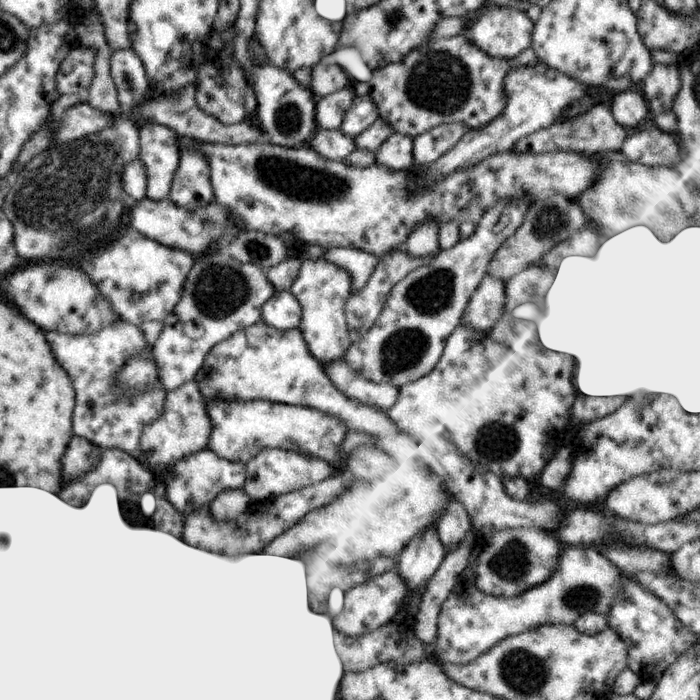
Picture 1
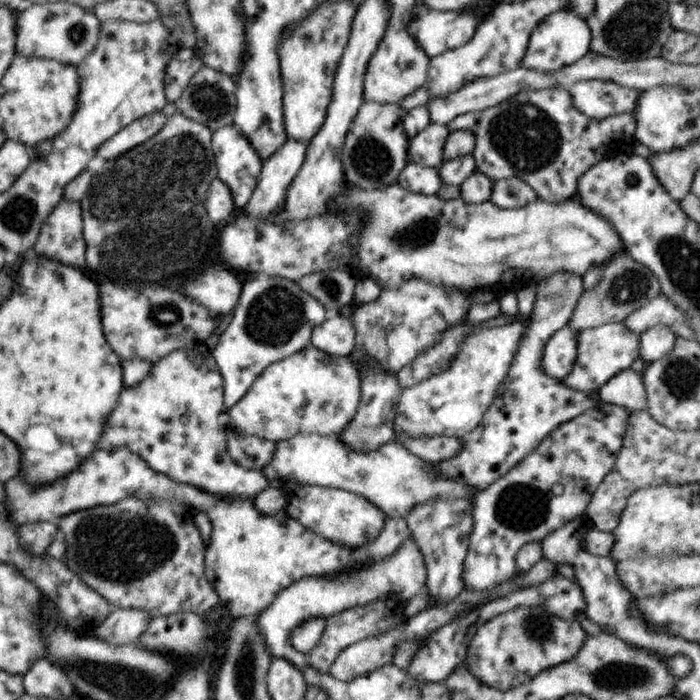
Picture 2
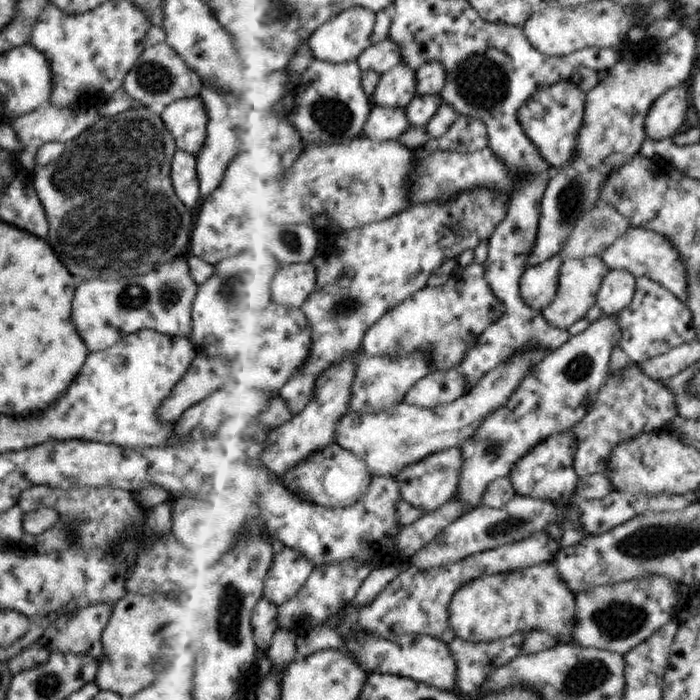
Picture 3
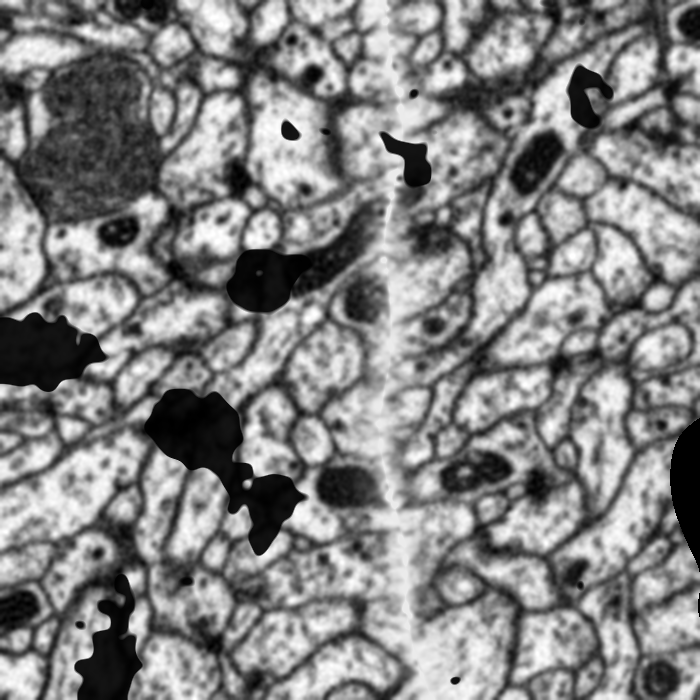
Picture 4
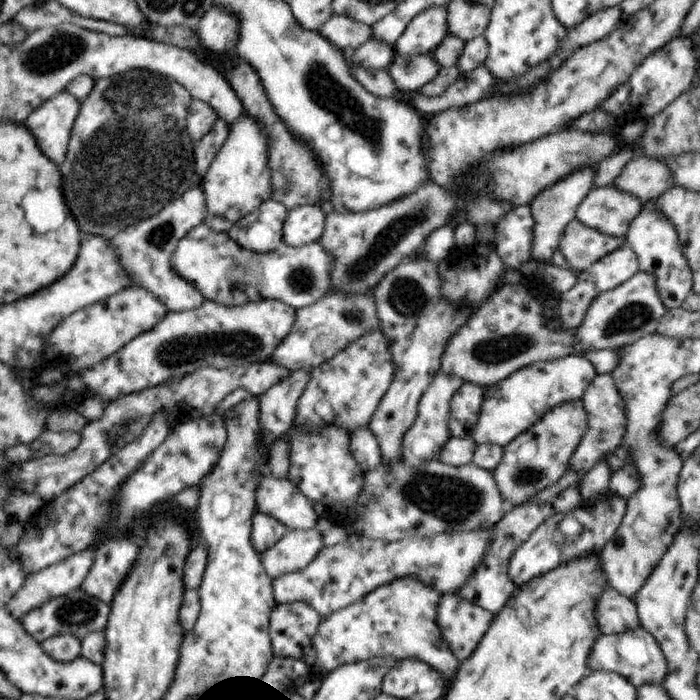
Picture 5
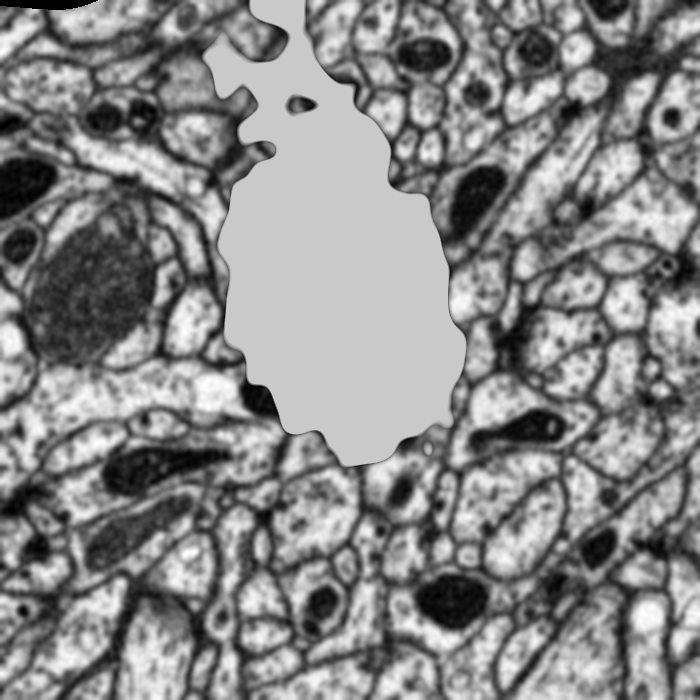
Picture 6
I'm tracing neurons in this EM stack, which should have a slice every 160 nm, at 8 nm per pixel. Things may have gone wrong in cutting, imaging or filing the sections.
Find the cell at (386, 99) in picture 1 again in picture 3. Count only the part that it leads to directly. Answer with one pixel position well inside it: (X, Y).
(491, 69)

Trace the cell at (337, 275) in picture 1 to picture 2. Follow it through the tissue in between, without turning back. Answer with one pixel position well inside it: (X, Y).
(373, 427)

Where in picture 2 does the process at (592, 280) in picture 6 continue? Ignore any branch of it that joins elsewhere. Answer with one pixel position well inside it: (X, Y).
(606, 351)

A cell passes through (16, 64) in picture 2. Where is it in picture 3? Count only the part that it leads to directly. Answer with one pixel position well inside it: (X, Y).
(22, 79)

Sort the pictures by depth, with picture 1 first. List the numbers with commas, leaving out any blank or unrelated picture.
1, 2, 3, 4, 5, 6

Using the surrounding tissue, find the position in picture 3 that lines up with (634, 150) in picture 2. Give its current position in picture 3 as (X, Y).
(589, 88)

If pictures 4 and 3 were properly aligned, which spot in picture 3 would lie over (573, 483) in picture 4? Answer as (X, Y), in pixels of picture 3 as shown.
(619, 531)

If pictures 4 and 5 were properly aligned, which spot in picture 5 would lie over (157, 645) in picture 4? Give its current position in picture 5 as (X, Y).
(207, 646)

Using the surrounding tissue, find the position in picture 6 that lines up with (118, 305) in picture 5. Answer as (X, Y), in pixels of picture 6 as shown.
(90, 431)

